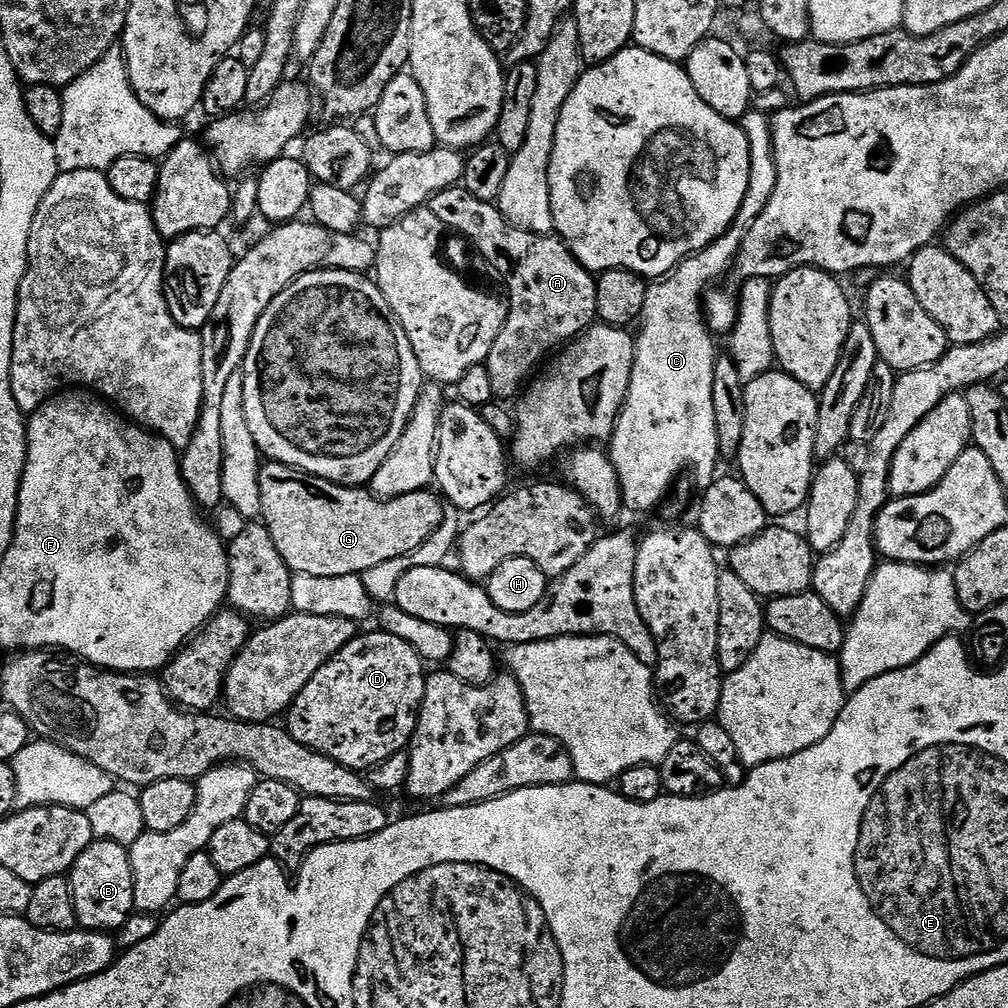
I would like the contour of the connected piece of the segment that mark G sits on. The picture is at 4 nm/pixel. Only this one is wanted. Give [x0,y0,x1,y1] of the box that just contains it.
[260,462,446,578]

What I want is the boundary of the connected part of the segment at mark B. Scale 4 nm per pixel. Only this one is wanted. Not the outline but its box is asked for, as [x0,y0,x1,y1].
[70,839,136,934]

